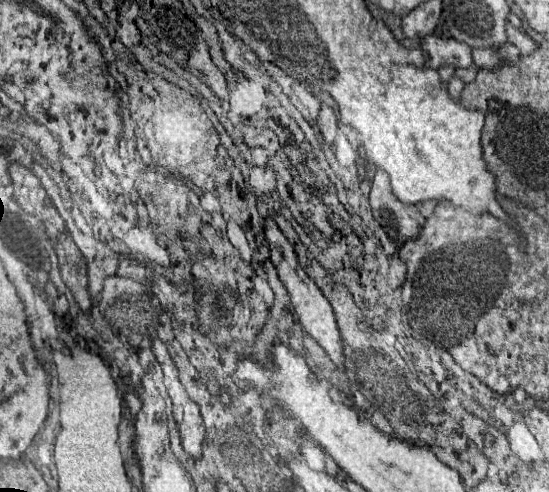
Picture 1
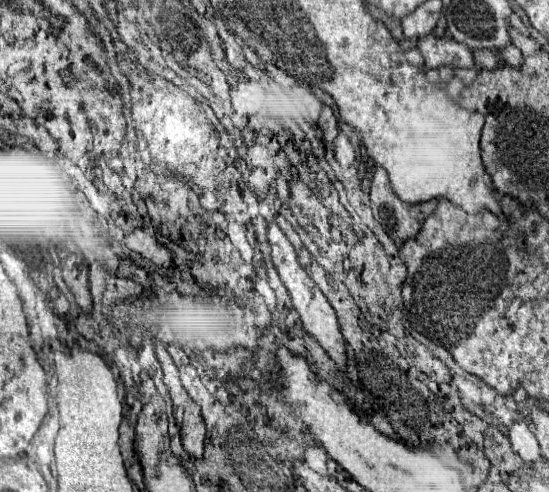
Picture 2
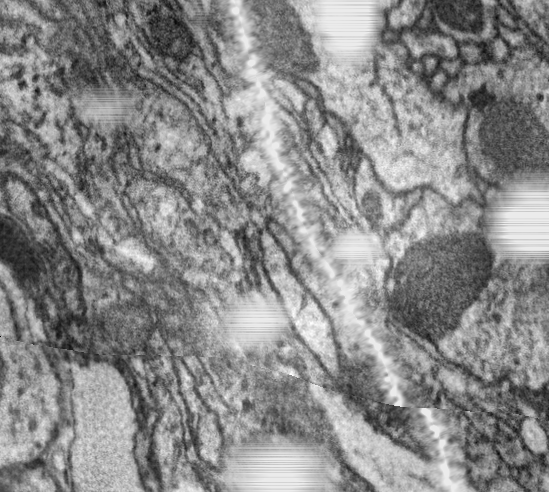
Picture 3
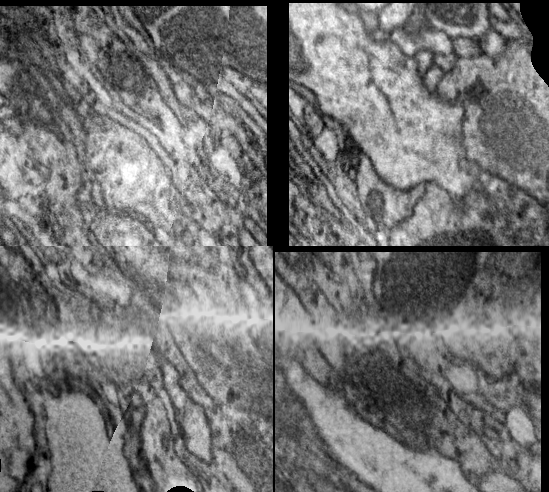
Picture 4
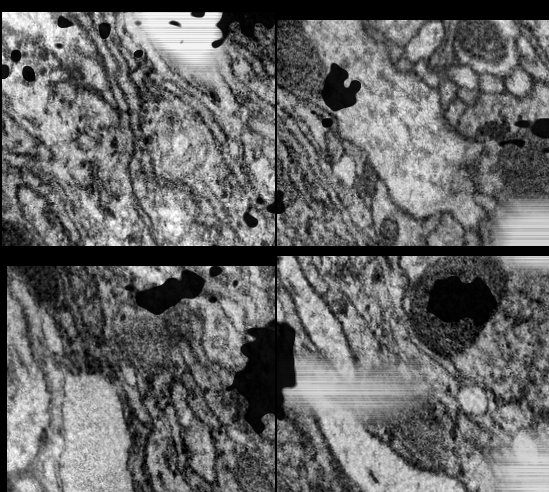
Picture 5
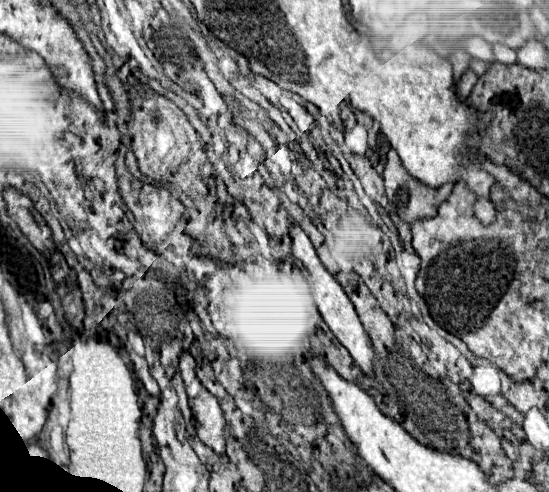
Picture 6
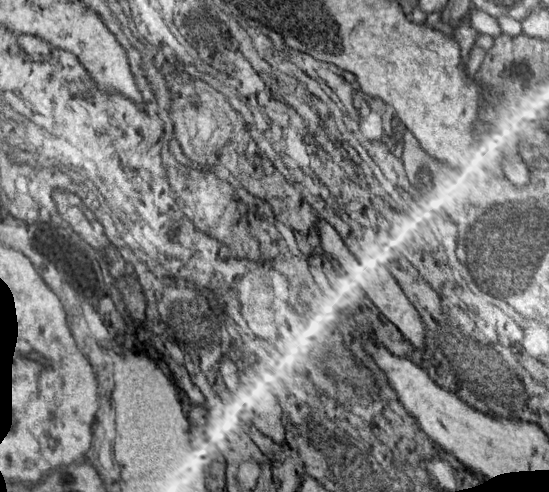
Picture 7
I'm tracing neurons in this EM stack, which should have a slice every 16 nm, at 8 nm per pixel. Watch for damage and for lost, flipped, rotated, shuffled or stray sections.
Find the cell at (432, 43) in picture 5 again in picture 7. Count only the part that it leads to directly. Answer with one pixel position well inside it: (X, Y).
(434, 0)

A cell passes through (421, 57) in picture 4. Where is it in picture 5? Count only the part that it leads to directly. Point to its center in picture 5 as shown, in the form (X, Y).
(448, 90)

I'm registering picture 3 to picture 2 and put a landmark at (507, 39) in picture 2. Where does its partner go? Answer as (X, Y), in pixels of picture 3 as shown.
(492, 30)

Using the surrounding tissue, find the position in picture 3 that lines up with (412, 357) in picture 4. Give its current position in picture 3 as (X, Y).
(401, 360)

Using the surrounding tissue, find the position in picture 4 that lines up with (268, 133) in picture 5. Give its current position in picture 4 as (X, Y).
(226, 124)

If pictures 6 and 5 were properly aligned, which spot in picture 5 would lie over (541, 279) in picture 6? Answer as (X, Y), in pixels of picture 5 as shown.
(529, 298)

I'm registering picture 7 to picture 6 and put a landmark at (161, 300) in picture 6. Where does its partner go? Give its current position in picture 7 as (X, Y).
(194, 306)

